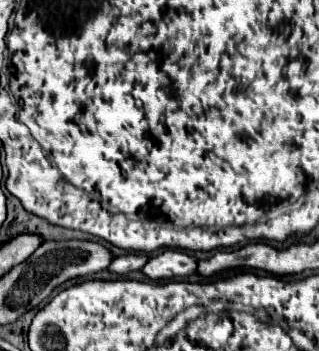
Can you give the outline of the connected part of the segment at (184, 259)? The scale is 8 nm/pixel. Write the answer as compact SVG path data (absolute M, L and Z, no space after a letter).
M168 249L156 257L150 257L148 263L142 267L142 273L152 281L188 277L196 273L196 259L188 257L184 251Z

